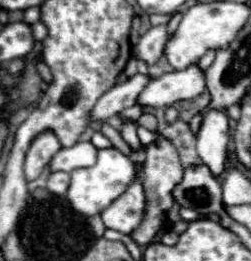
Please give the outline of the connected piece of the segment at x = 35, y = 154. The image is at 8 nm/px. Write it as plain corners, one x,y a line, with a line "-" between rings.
45,131
41,133
39,137
33,139
29,151
27,151
27,157
25,157
25,179
27,181
33,181
41,175
41,171
49,165
49,159
61,149
61,143
59,139
55,137
55,133
51,131

